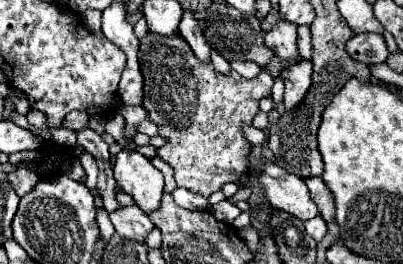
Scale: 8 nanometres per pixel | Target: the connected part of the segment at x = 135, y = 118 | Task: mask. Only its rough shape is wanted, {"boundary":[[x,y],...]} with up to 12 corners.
{"boundary":[[124,106],[125,137],[136,134],[136,123],[148,119],[142,106]]}

